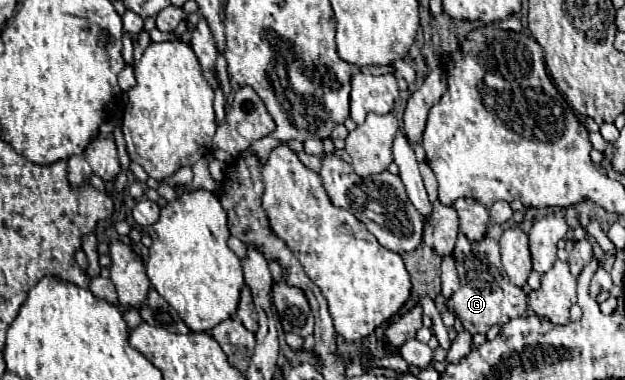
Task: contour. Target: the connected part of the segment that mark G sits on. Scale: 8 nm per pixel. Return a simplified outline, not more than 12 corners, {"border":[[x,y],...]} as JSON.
{"border":[[458,234],[448,308],[472,336],[526,314],[496,240]]}

